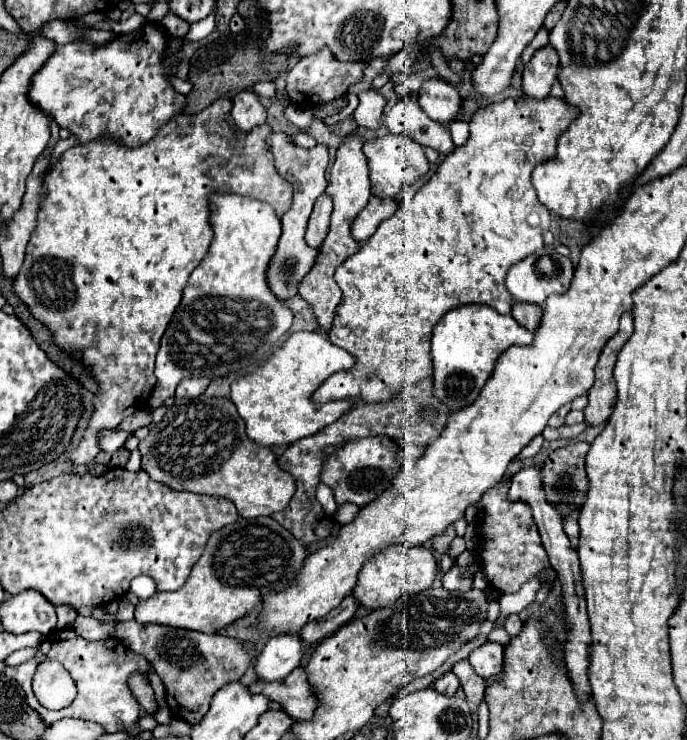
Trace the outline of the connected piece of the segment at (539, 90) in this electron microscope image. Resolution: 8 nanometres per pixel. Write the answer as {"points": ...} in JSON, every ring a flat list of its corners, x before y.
{"points":[[548,45,538,49,522,73,522,91,528,99,544,99,558,75,558,53]]}

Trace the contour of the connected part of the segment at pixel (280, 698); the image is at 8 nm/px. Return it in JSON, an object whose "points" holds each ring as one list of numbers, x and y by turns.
{"points":[[302,667,294,669,294,673,290,673,282,681,256,681,248,689,250,693,262,693,270,701,280,703,282,711,288,713,292,719,310,719,318,703]]}

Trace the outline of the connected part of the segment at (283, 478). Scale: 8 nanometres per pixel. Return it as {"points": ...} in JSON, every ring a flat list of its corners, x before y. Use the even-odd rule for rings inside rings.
{"points":[[174,397,174,405,138,443,142,471,172,491,228,499,246,519,282,511,294,495,294,479,278,469,270,447,250,441,244,429,244,419,226,397]]}

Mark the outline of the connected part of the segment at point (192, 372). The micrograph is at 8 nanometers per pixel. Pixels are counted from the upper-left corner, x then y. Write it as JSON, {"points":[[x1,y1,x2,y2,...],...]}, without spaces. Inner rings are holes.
{"points":[[210,193,210,225,214,229,214,239,210,245,208,255,202,259,202,263,192,271,182,301,162,337,162,345,156,357,156,377,158,385,150,396,149,405,153,409,163,406,166,397,174,397,174,391,178,383,186,377,224,377,228,373,248,373,250,369,256,369,270,357,278,341,286,335,286,331,292,325,292,311,286,307,286,303,278,301,268,285,266,285,266,265,270,261,270,255,274,255,274,249,278,245,282,225,276,211,258,199,242,197,234,193],[196,321,208,321,208,331,200,329]]}

